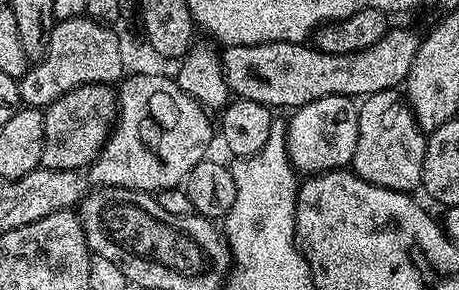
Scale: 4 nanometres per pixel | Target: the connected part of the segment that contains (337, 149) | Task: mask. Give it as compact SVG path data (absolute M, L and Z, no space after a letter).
M326 96L317 98L317 102L309 102L305 106L294 109L290 113L291 120L287 125L287 150L291 153L291 164L299 174L318 174L321 172L333 172L348 167L357 150L357 122L359 121L359 109L356 101L350 96Z

